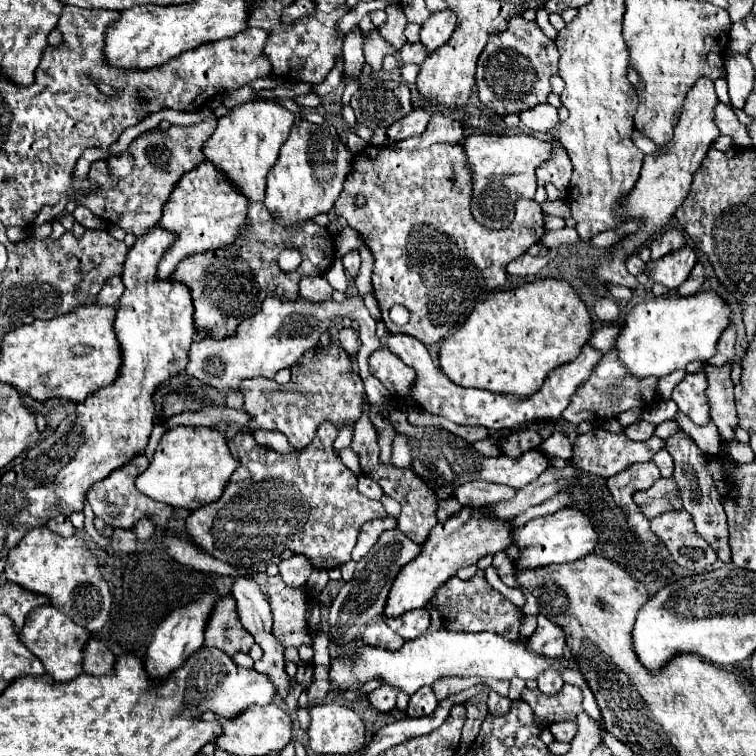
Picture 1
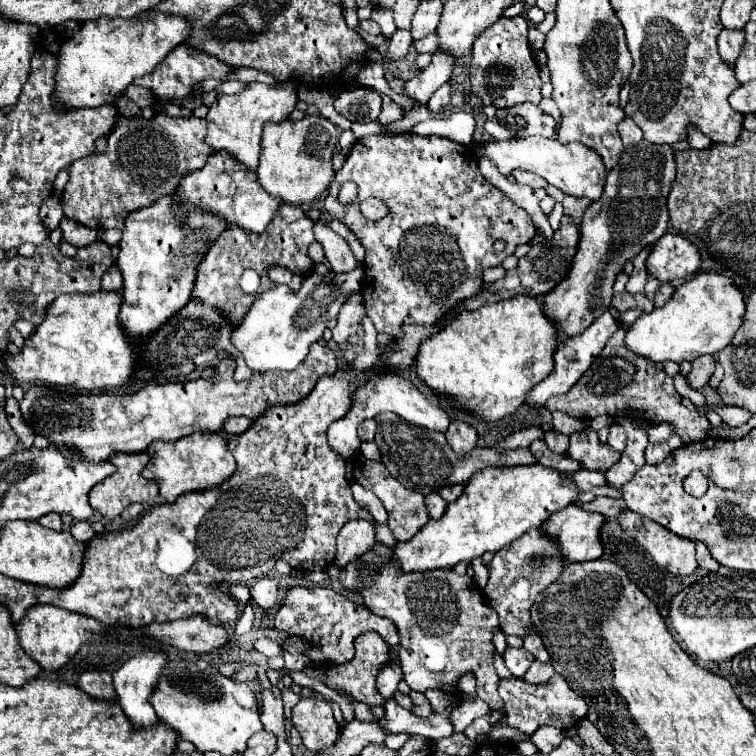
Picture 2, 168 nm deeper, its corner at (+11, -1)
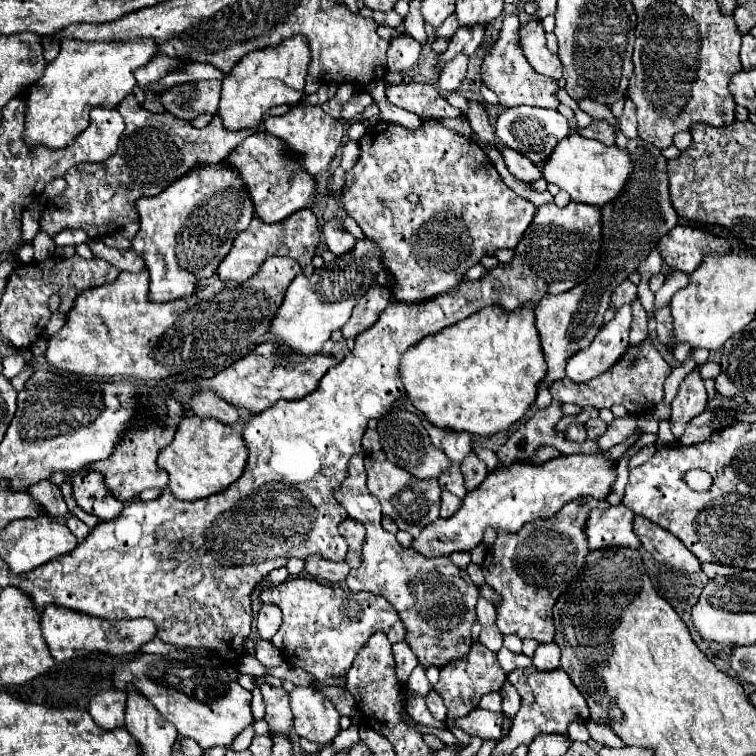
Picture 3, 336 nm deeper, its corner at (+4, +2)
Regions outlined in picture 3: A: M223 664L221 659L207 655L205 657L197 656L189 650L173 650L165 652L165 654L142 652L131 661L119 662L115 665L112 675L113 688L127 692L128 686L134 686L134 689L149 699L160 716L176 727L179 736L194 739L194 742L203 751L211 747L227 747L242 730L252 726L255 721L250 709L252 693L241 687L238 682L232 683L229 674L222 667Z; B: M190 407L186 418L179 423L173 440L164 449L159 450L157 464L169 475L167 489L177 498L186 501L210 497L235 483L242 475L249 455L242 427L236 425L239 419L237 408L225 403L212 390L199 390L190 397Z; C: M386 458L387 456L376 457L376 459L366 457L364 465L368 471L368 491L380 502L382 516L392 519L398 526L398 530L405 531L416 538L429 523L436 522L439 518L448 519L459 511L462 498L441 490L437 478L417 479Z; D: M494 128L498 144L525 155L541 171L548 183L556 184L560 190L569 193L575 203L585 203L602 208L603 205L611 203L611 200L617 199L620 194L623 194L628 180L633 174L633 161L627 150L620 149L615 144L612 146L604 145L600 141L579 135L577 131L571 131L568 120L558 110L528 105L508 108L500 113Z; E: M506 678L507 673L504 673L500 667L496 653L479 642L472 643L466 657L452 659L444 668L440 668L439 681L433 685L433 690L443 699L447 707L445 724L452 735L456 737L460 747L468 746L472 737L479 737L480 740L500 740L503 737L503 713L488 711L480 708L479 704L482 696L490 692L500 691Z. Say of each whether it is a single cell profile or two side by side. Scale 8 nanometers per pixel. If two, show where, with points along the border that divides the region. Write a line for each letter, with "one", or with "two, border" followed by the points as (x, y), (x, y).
A: one
B: two, border (188, 412), (201, 417), (217, 418), (226, 424), (235, 425)
C: two, border (441, 490), (440, 506), (438, 508), (439, 517)
D: two, border (572, 131), (555, 145), (553, 151), (543, 164), (541, 172)
E: two, border (478, 706), (455, 721), (456, 725), (471, 737)

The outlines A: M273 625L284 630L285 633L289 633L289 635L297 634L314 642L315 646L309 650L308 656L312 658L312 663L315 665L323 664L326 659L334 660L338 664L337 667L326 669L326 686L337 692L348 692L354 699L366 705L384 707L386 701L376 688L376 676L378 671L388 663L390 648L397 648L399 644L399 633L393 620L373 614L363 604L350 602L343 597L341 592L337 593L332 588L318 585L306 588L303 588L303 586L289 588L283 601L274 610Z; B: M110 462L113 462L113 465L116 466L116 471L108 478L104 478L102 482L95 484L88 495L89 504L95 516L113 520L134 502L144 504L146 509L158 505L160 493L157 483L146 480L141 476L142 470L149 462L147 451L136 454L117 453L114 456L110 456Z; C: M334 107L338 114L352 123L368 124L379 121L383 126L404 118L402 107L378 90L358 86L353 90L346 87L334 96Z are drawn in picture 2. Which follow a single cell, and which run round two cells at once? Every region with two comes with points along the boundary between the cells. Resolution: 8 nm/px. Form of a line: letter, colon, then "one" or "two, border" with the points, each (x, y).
A: two, border (390, 647), (378, 633), (371, 630), (363, 631), (353, 641), (353, 656), (338, 664)
B: one
C: two, border (374, 91), (382, 98), (377, 120)

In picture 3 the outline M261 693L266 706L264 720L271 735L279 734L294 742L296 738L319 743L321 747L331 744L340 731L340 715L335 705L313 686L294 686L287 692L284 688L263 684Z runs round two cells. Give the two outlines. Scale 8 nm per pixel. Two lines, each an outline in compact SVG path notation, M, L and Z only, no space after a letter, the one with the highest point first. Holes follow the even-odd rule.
M263 684L261 693L266 706L264 720L271 735L279 734L294 742L293 714L289 705L289 692L284 688Z
M294 686L289 691L289 705L293 714L294 737L319 743L321 747L331 744L340 731L340 715L335 705L313 686Z

